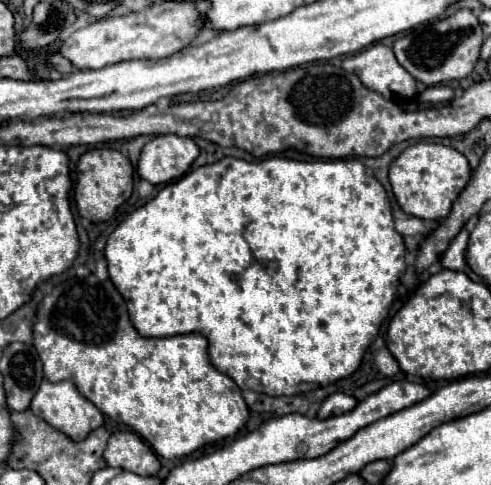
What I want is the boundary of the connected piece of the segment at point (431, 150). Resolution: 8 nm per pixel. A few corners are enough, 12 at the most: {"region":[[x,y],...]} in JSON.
{"region":[[410,145],[390,165],[398,205],[448,217],[472,169],[452,147]]}

